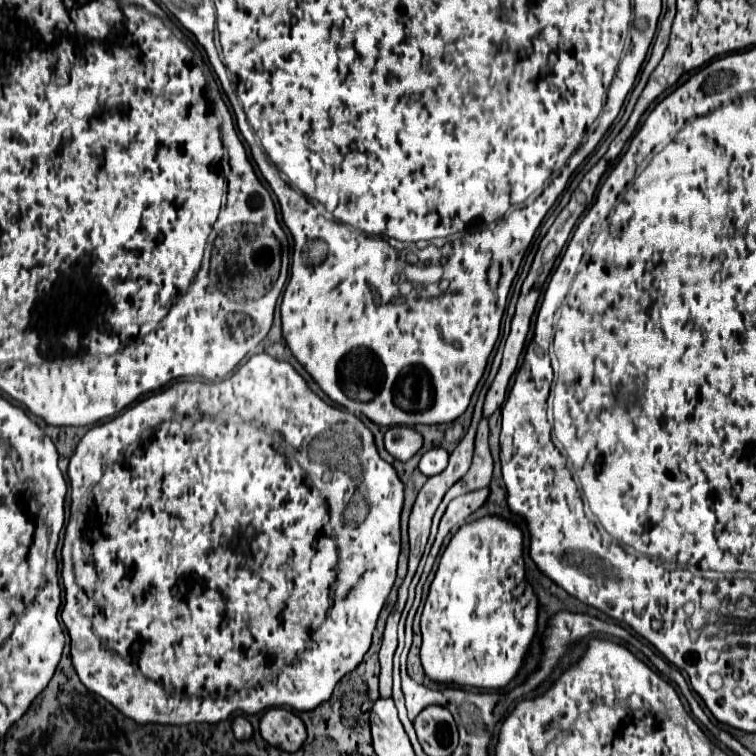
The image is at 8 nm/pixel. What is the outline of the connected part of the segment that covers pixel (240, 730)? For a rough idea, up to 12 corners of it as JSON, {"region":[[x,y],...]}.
{"region":[[234,716],[232,732],[238,740],[252,736],[252,724],[244,716]]}

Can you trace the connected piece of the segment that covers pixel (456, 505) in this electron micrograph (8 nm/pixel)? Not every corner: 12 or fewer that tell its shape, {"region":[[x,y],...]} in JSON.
{"region":[[488,488],[462,494],[440,520],[430,558],[436,558],[452,528],[486,502]]}

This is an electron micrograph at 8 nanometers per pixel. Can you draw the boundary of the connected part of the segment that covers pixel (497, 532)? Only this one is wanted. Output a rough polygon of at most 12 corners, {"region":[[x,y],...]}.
{"region":[[462,526],[424,604],[434,682],[504,688],[536,632],[522,532]]}

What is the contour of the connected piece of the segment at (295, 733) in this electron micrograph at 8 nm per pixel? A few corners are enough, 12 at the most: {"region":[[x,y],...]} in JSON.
{"region":[[286,708],[260,718],[262,738],[286,752],[306,740],[306,728]]}

